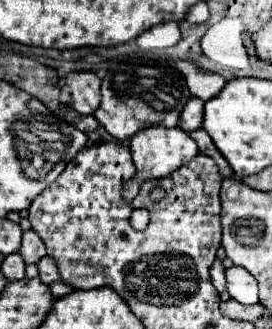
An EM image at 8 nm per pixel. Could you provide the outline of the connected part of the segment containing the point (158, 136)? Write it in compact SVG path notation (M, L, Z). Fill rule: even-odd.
M152 126L148 130L142 130L130 140L130 152L132 162L136 166L136 174L140 180L152 180L152 178L164 178L190 162L198 154L196 142L180 128L164 128L164 126Z

